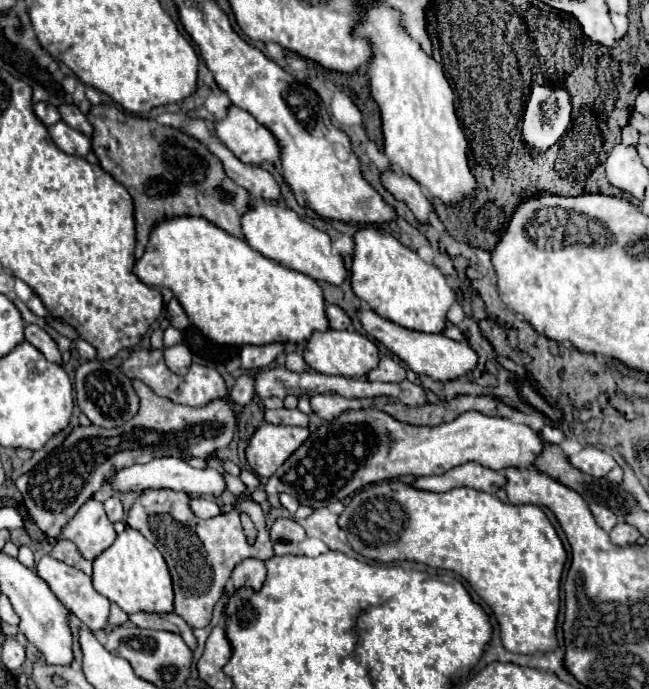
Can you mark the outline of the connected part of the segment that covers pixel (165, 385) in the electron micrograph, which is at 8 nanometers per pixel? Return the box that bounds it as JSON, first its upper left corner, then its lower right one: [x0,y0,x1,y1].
[122,351,228,407]

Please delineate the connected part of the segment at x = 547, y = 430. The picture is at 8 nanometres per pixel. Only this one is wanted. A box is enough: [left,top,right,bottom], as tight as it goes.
[540,425,566,443]

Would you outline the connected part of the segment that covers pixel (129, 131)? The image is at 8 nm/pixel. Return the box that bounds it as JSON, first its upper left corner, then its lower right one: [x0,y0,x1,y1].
[88,105,252,259]

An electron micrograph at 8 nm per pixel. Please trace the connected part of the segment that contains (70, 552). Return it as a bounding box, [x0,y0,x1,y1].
[52,539,92,575]

